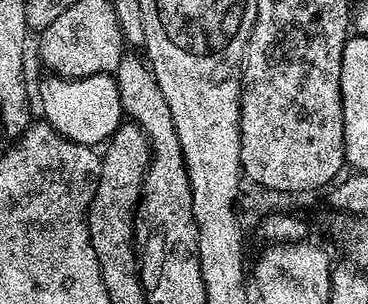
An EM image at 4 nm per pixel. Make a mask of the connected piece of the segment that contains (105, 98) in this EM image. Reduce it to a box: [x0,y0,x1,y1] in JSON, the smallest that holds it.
[40,74,124,146]

